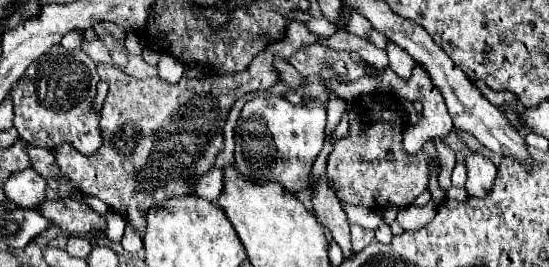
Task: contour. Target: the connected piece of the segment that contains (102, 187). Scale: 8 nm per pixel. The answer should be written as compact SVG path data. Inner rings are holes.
M291 21L289 35L277 43L271 43L241 73L207 75L201 79L183 77L179 83L169 85L157 77L135 79L115 65L99 63L97 75L101 77L101 81L107 81L107 85L109 85L109 93L107 93L107 99L105 99L105 105L101 111L101 137L103 137L101 149L93 155L81 155L75 147L69 147L69 143L65 143L65 145L55 149L57 165L63 171L63 175L67 177L67 181L71 183L71 191L75 195L99 197L103 203L107 203L109 209L119 213L127 225L133 225L133 229L137 233L143 233L145 231L145 215L151 207L159 207L163 201L173 199L173 197L193 195L193 179L197 179L197 175L205 175L205 171L209 171L213 167L217 153L223 149L223 127L225 127L225 121L227 121L227 115L229 115L233 103L247 93L255 93L255 91L263 91L263 89L273 87L279 81L279 75L277 75L277 69L273 67L273 63L277 59L289 61L297 53L297 49L301 49L305 45L315 45L315 43L319 43L327 49L333 49L333 51L355 51L363 57L363 61L367 61L369 65L373 65L377 69L391 67L403 81L409 79L411 69L415 65L415 61L409 57L409 53L399 49L395 43L387 45L387 55L389 55L389 63L387 63L385 51L379 51L375 45L367 43L365 39L359 39L343 29L331 37L319 37L319 35L311 33L303 21Z

